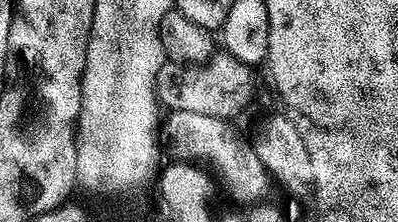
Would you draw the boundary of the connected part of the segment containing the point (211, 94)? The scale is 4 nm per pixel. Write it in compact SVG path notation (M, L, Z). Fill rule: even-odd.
M214 52L209 59L199 65L182 65L176 62L163 61L160 72L156 72L156 84L154 90L158 93L158 101L163 107L168 108L167 111L173 112L179 110L180 112L200 112L200 116L216 116L217 118L224 118L227 120L237 119L237 114L242 114L250 106L250 101L254 98L254 73L256 73L255 67L244 64L232 54L225 52Z

